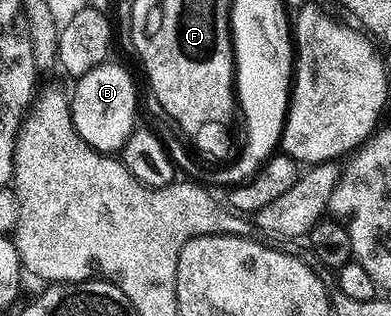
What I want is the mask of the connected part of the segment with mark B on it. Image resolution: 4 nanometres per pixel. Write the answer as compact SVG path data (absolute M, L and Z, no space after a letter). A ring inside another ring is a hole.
M114 60L102 62L97 68L74 79L75 91L70 91L71 119L85 144L103 154L122 151L125 140L137 128L135 122L135 82L131 74Z

